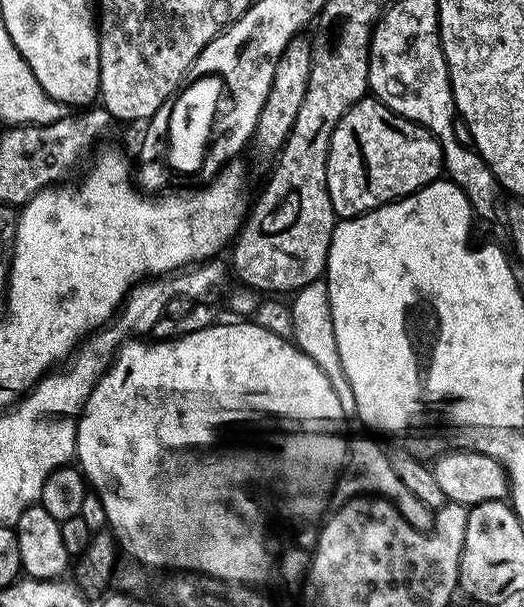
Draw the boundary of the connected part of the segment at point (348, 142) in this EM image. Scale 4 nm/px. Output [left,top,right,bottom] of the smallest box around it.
[326,99,444,218]

